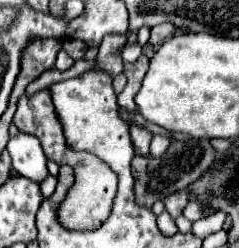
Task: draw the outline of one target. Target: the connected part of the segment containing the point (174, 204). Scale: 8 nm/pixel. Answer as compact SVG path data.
M182 190L182 192L174 192L170 194L166 200L164 200L164 206L166 206L166 212L172 216L172 220L176 220L180 216L180 212L184 210L188 202L188 190Z

